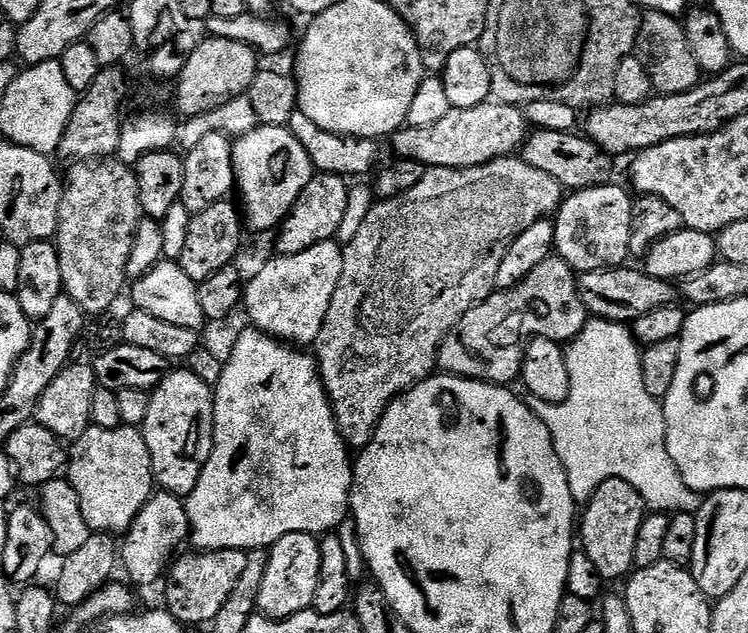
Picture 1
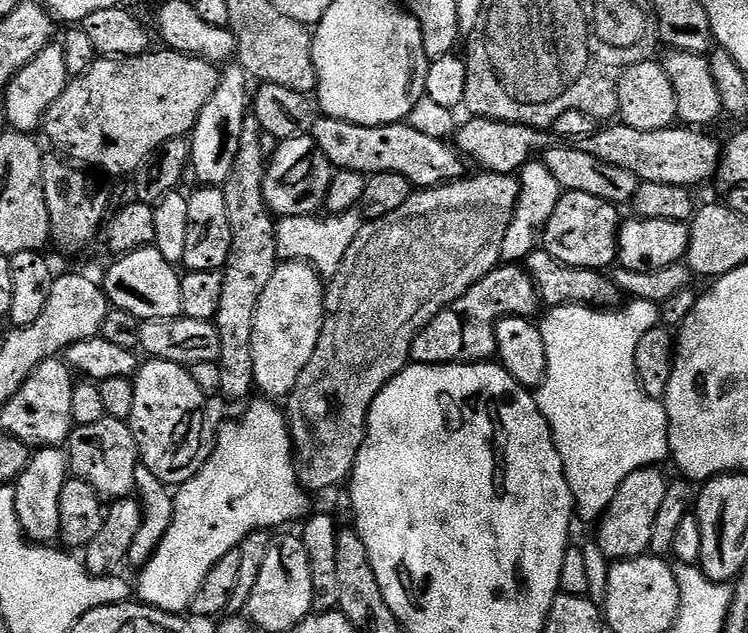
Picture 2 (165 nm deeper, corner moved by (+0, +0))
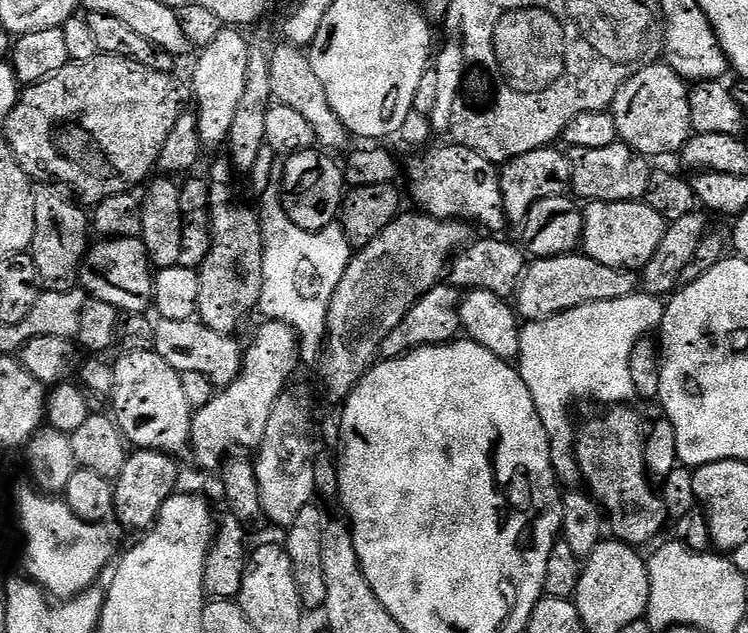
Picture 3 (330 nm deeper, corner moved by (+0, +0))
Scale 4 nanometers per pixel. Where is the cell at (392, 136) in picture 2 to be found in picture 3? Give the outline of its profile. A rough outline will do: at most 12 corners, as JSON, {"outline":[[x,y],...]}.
{"outline":[[448,142],[408,168],[417,209],[506,228],[497,165]]}

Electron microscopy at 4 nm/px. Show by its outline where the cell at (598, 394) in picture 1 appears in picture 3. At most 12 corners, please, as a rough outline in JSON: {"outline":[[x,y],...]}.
{"outline":[[637,290],[521,327],[518,371],[561,485],[572,407],[636,396],[630,350],[665,301]]}

